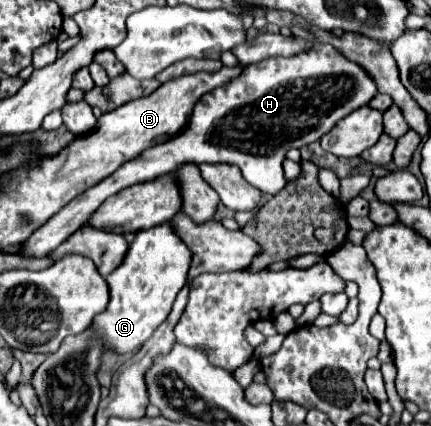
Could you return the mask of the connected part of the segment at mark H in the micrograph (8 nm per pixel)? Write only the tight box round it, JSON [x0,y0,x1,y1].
[21,44,377,258]

